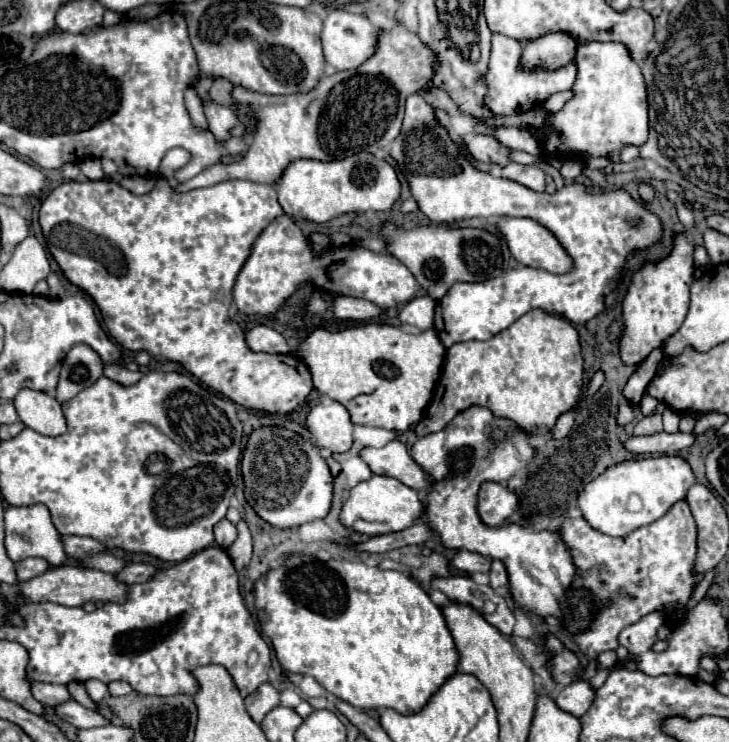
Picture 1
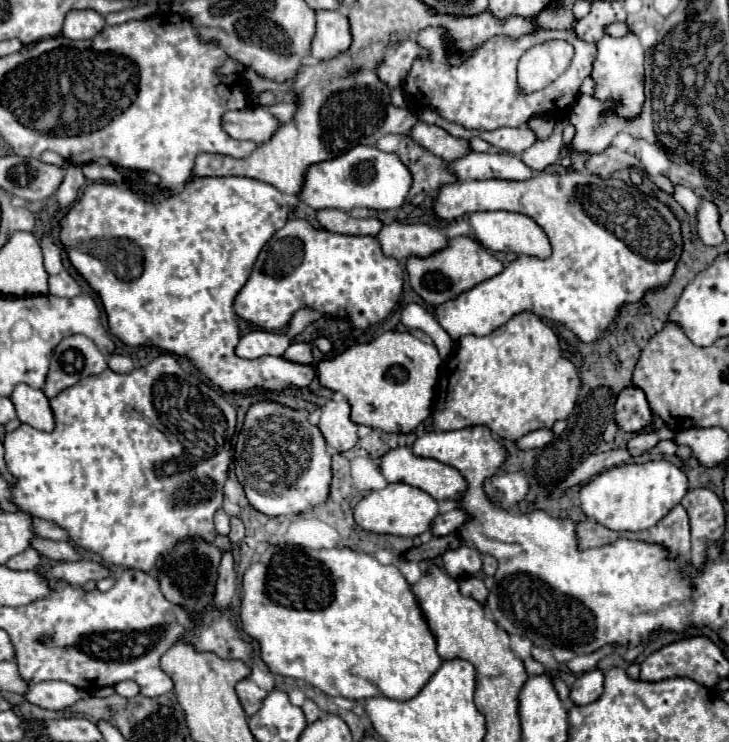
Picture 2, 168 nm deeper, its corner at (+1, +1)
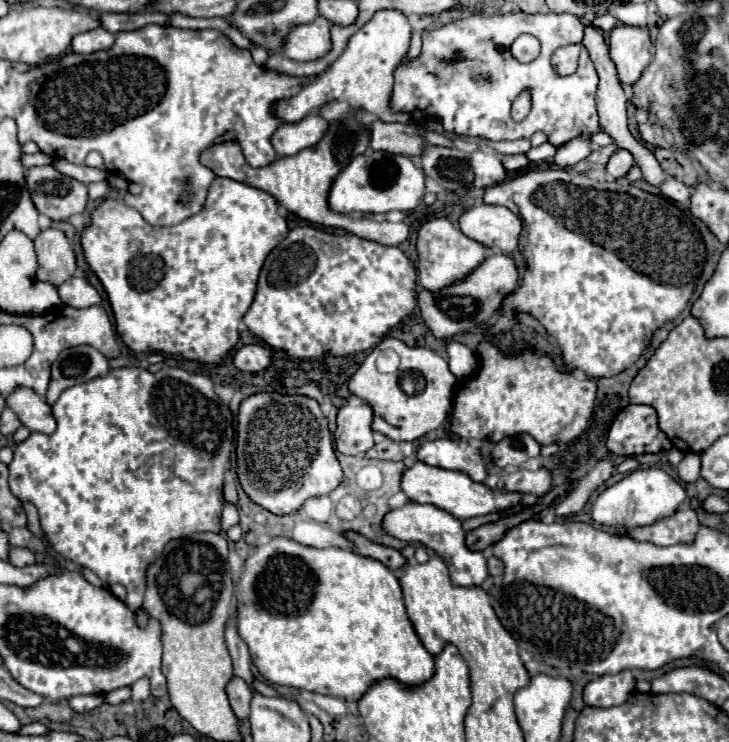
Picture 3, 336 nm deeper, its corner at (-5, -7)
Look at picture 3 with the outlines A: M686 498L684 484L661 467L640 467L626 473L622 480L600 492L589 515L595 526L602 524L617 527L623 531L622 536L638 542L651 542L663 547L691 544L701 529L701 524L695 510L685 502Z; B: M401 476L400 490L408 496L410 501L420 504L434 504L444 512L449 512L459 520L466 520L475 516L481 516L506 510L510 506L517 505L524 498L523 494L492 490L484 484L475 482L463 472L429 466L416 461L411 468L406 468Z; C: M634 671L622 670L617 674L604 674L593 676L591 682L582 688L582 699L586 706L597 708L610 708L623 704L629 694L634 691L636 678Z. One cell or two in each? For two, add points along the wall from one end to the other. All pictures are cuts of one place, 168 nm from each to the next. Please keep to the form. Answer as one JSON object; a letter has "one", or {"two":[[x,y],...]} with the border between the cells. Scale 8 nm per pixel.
{"A":{"two":[[685,502],[666,518],[658,519],[649,525],[635,526],[622,530]]},"B":"one","C":"one"}

